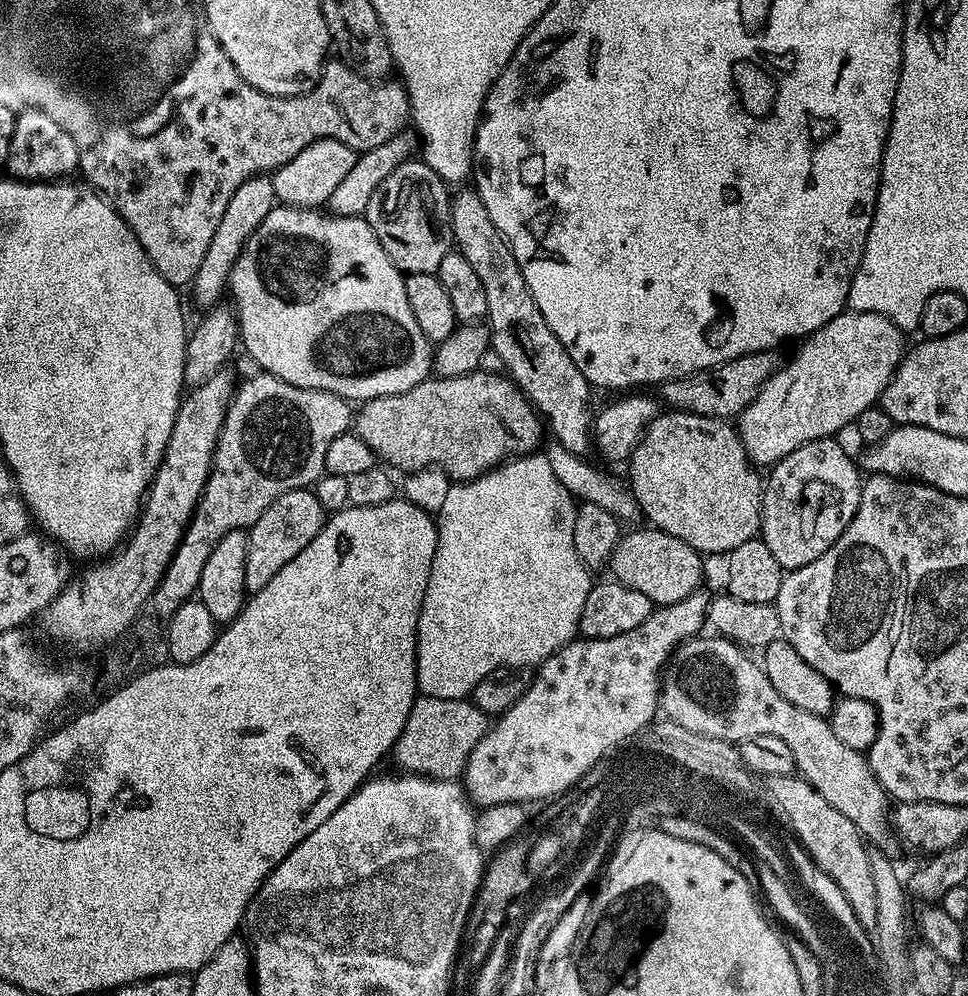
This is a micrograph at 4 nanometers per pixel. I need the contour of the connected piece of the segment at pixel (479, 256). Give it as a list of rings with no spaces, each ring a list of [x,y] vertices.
[[[475,190],[460,192],[451,197],[452,206],[452,238],[455,247],[470,262],[470,267],[478,273],[482,287],[486,290],[486,327],[490,337],[490,348],[497,352],[504,363],[503,371],[507,373],[513,384],[528,397],[533,408],[542,417],[543,423],[553,432],[554,440],[576,456],[583,457],[587,448],[594,444],[594,408],[588,405],[590,385],[582,370],[578,370],[576,360],[570,358],[566,346],[558,342],[558,334],[550,326],[546,326],[546,318],[542,318],[542,310],[538,310],[538,302],[530,294],[526,286],[526,278],[522,278],[520,263],[514,258],[512,247],[504,241],[504,235],[490,222],[490,213],[482,206],[480,193]]]

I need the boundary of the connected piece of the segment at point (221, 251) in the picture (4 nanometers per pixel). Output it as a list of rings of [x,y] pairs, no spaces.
[[[271,175],[252,176],[238,190],[234,190],[234,198],[226,205],[226,214],[222,214],[222,222],[218,222],[218,230],[214,230],[214,238],[210,238],[210,246],[206,246],[206,258],[202,258],[202,266],[198,266],[198,274],[194,274],[190,291],[207,310],[221,303],[220,295],[225,295],[228,286],[228,275],[232,272],[238,254],[244,249],[244,243],[262,226],[266,214],[277,207],[278,201],[274,194]]]

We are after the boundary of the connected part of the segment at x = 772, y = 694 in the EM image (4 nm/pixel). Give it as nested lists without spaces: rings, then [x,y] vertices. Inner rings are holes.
[[[701,634],[691,640],[684,641],[672,657],[662,673],[660,681],[660,703],[663,715],[673,720],[678,726],[686,726],[695,736],[709,736],[739,742],[746,738],[755,738],[757,734],[774,734],[774,738],[782,738],[786,746],[790,746],[790,754],[794,754],[796,772],[803,776],[834,810],[846,814],[850,822],[860,831],[865,841],[873,845],[887,845],[890,840],[890,797],[883,786],[874,778],[868,765],[868,757],[858,750],[850,750],[846,742],[835,736],[831,723],[818,714],[810,714],[810,710],[798,710],[794,702],[786,702],[774,686],[770,686],[770,678],[766,678],[763,667],[751,660],[749,653],[715,634]]]

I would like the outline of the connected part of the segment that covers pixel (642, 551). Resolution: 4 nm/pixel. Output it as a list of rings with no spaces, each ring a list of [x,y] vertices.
[[[643,527],[637,532],[625,531],[621,535],[610,561],[611,579],[630,590],[638,590],[638,594],[646,594],[646,598],[650,598],[653,606],[682,602],[682,598],[686,598],[691,592],[695,592],[701,587],[700,579],[704,576],[704,564],[700,561],[703,560],[701,553],[694,551],[690,546],[686,546],[686,542],[666,534],[661,528]]]

